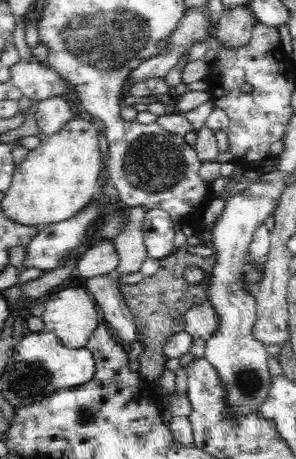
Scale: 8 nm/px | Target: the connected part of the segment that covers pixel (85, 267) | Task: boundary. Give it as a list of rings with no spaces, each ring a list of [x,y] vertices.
[[[99,240],[93,248],[85,252],[85,256],[79,260],[79,278],[84,283],[95,276],[113,276],[118,278],[116,266],[121,257],[116,250],[116,244],[112,240]]]

